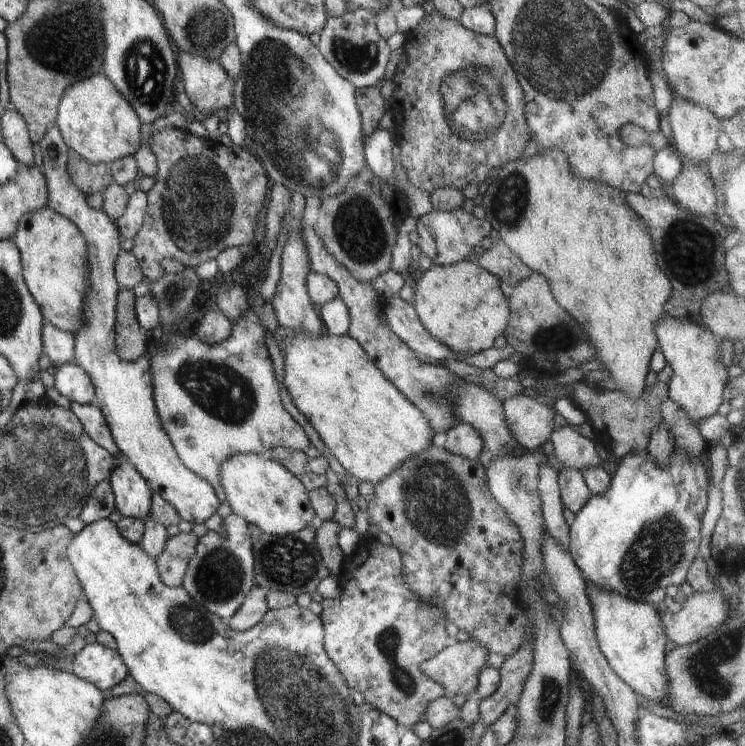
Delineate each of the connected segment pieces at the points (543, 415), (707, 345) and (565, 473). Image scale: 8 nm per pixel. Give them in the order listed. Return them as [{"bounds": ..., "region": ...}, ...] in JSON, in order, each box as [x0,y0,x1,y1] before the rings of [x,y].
[{"bounds":[502,394,556,451],"region":[[[525,394],[504,400],[502,404],[505,424],[519,446],[536,451],[550,440],[556,412],[549,406]]]},{"bounds":[655,316,727,426],"region":[[[664,316],[656,326],[655,334],[660,350],[666,357],[667,366],[673,371],[667,384],[669,398],[676,402],[696,426],[706,418],[717,414],[723,404],[723,393],[727,384],[727,370],[720,360],[720,340],[700,325],[680,320],[679,317]]]},{"bounds":[557,468,592,514],"region":[[[564,468],[557,472],[561,502],[565,508],[569,508],[574,514],[582,510],[582,506],[590,500],[592,492],[586,486],[580,471]]]}]

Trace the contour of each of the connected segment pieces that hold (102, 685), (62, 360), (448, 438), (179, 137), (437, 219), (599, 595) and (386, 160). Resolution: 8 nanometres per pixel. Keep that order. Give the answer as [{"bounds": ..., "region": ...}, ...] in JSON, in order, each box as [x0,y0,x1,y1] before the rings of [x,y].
[{"bounds":[73,643,129,691],"region":[[[94,643],[75,655],[73,674],[105,691],[122,683],[129,671],[117,650]]]},{"bounds":[42,323,74,368],"region":[[[46,323],[42,330],[43,351],[55,368],[74,362],[74,334],[59,330],[51,323]]]},{"bounds":[440,422,483,460],"region":[[[458,422],[440,440],[441,445],[451,454],[471,460],[483,458],[483,439],[471,424]]]},{"bounds":[131,127,270,281],"region":[[[166,127],[162,128],[162,130],[152,132],[152,136],[150,136],[150,150],[154,152],[157,160],[155,183],[147,192],[146,218],[144,218],[142,228],[140,228],[138,234],[133,238],[134,248],[131,251],[136,260],[138,260],[141,272],[146,278],[151,281],[158,281],[162,276],[165,276],[166,272],[162,269],[161,263],[162,260],[166,258],[176,260],[184,267],[194,269],[196,266],[209,259],[216,259],[218,254],[223,252],[226,248],[235,247],[248,251],[252,248],[252,244],[257,243],[256,228],[260,228],[260,216],[262,212],[265,212],[265,205],[268,204],[270,180],[268,180],[268,176],[266,176],[266,172],[264,172],[264,166],[262,166],[250,152],[246,152],[244,148],[240,148],[234,144],[228,148],[220,142],[214,142],[214,140],[210,140],[210,138],[206,137],[198,137],[190,133],[188,129],[179,129],[178,127]]]},{"bounds":[417,206,492,265],"region":[[[462,206],[453,211],[432,209],[417,221],[417,232],[420,236],[417,245],[434,265],[452,265],[467,258],[473,259],[474,247],[488,241],[490,230],[492,228],[488,220],[480,220]]]},{"bounds":[586,584,670,703],"region":[[[587,584],[586,590],[594,616],[596,640],[612,670],[635,694],[658,703],[664,701],[669,690],[665,661],[670,645],[661,624],[662,608],[634,601],[620,592],[610,592],[594,584]]]},{"bounds":[365,130,395,182],"region":[[[373,130],[370,139],[365,143],[366,164],[376,178],[382,182],[392,180],[394,177],[394,156],[392,146],[395,140],[390,136],[389,130]]]}]

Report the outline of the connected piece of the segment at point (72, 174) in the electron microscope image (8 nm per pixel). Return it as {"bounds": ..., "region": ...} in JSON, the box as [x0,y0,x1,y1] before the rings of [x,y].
{"bounds":[68,149,112,195],"region":[[[72,149],[68,151],[68,176],[72,184],[84,195],[102,193],[112,183],[112,176],[107,163],[91,165]]]}

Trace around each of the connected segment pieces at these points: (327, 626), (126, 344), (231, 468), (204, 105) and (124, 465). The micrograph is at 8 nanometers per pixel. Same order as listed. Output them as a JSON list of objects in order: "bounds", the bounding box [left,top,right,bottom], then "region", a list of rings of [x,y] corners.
[{"bounds":[319,542,450,728],"region":[[[374,542],[372,544],[372,554],[370,554],[370,558],[368,560],[364,560],[362,562],[362,566],[360,568],[356,568],[356,572],[351,575],[350,572],[346,572],[347,568],[343,572],[343,576],[341,577],[341,594],[336,599],[324,599],[322,602],[322,613],[319,615],[320,620],[322,620],[322,624],[324,624],[324,640],[323,646],[332,662],[336,664],[336,668],[342,672],[342,676],[346,678],[346,684],[350,686],[350,688],[358,688],[358,692],[363,694],[364,700],[366,703],[372,704],[374,709],[378,709],[380,712],[387,714],[390,718],[393,718],[397,724],[402,728],[410,728],[414,726],[414,724],[418,724],[420,722],[426,721],[426,710],[428,704],[431,704],[432,700],[436,700],[436,698],[440,696],[444,696],[442,690],[442,686],[440,684],[436,684],[432,678],[428,678],[424,672],[422,672],[422,667],[424,662],[427,662],[428,659],[435,657],[441,650],[444,650],[450,643],[450,637],[446,632],[446,612],[444,612],[444,608],[442,608],[442,604],[434,604],[433,608],[428,606],[428,604],[421,603],[420,598],[416,596],[416,592],[412,592],[410,588],[408,588],[408,584],[404,582],[403,579],[403,566],[401,562],[401,554],[400,551],[397,550],[395,546],[382,546],[380,542]]]},{"bounds":[114,288,146,363],"region":[[[119,288],[115,309],[114,345],[116,355],[126,363],[135,362],[146,352],[146,336],[137,320],[135,300],[132,290]]]},{"bounds":[220,453,317,534],"region":[[[242,453],[220,468],[220,484],[233,513],[255,524],[263,533],[292,534],[317,522],[310,498],[301,480],[268,456]]]},{"bounds":[179,56,234,114],"region":[[[180,56],[179,67],[183,74],[185,93],[190,102],[203,114],[224,114],[233,108],[234,81],[219,60],[208,60],[204,56]]]},{"bounds":[110,460,152,519],"region":[[[119,460],[120,465],[114,468],[110,480],[115,497],[115,509],[122,517],[146,519],[152,505],[152,492],[144,478],[127,460]]]}]

